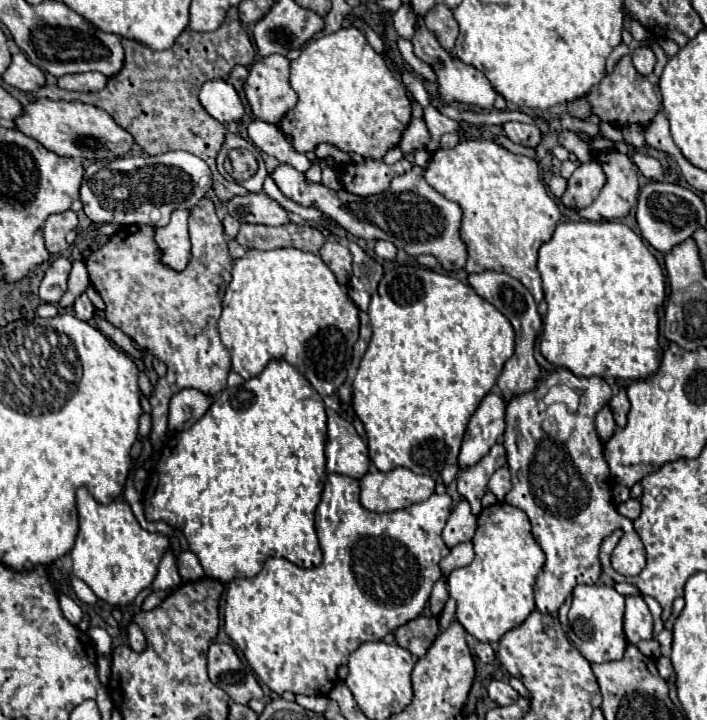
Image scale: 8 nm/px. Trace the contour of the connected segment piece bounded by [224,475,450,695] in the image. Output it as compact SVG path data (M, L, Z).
M328 475L326 483L324 483L322 501L320 501L315 513L317 537L322 539L322 553L324 553L322 563L318 567L314 567L314 569L302 569L302 567L294 565L288 559L270 557L264 563L264 569L256 577L230 581L228 591L226 591L226 609L224 609L224 631L226 631L226 635L238 645L238 649L248 659L250 667L256 671L260 681L270 691L274 691L278 695L282 695L286 691L290 691L294 695L298 695L298 693L302 693L302 695L328 695L328 691L334 687L334 683L338 679L338 667L348 661L348 655L352 651L356 651L366 641L380 641L380 639L384 639L384 635L392 633L394 629L398 629L400 625L408 623L410 619L414 619L414 617L418 617L422 613L434 583L442 577L438 563L450 551L446 547L446 543L442 541L442 529L444 529L444 525L448 521L448 515L450 515L450 497L448 497L448 493L444 493L444 495L434 493L426 501L414 503L410 509L392 511L392 513L372 513L372 511L368 511L368 509L364 509L360 505L360 481L358 479L344 477L344 475Z

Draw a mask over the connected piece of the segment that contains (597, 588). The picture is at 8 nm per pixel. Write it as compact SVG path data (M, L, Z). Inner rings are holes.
M576 585L568 603L560 607L560 623L570 643L590 661L590 663L606 663L616 661L624 655L628 643L624 643L624 597L606 585Z

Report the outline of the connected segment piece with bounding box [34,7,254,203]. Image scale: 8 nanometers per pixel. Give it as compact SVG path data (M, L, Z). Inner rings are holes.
M232 7L226 13L222 27L218 27L212 33L186 29L176 39L172 49L166 49L166 51L152 51L150 47L132 39L122 39L122 45L126 51L124 67L114 77L108 79L108 85L102 91L80 93L80 91L60 89L58 85L44 85L40 91L34 93L34 97L80 101L80 103L92 103L96 107L102 107L112 115L112 119L122 129L134 135L136 143L142 147L144 153L160 155L164 151L184 149L204 159L212 169L214 191L220 201L226 203L236 195L246 195L248 191L242 185L228 183L218 173L216 155L224 143L226 125L210 117L198 101L198 91L202 83L212 81L216 77L228 77L234 65L248 67L254 59L254 47L250 43L246 29L238 19L238 9Z

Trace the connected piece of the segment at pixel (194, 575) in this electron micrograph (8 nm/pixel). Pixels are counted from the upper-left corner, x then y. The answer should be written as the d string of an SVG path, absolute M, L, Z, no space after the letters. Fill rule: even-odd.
M184 551L178 557L178 571L180 571L180 577L184 583L198 581L204 577L204 569L200 567L200 563L198 563L196 555L192 555L192 551Z

